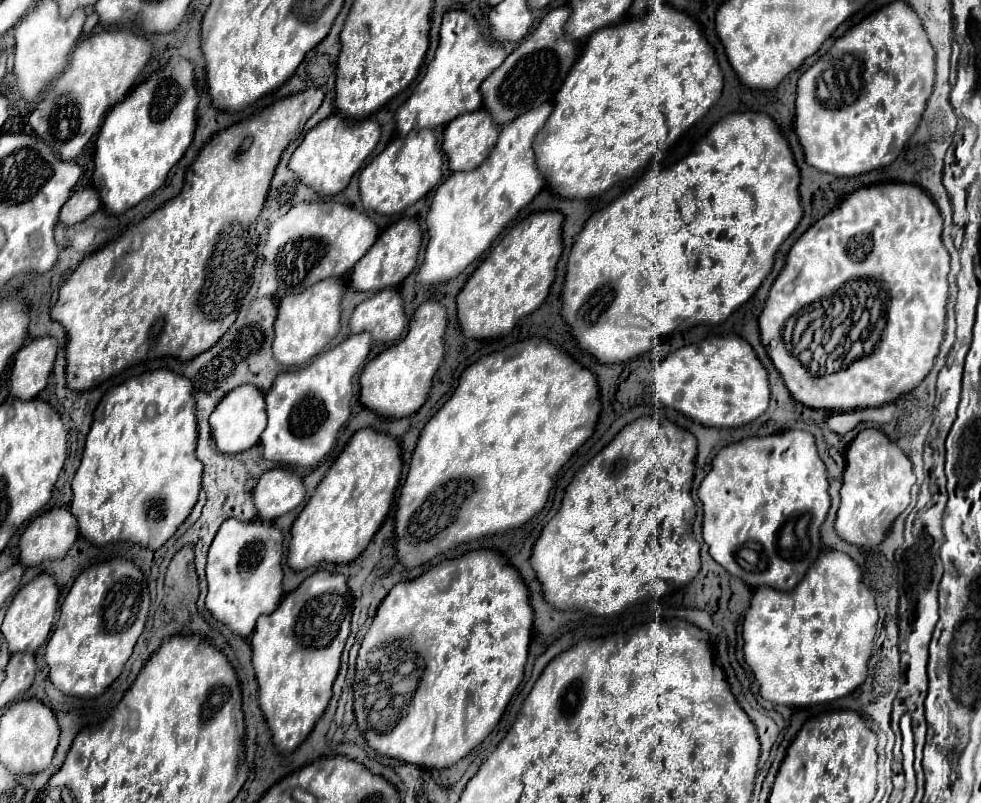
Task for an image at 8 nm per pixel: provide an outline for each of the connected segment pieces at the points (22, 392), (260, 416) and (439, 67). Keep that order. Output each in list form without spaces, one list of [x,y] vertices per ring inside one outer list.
[[[39,337],[23,345],[13,357],[9,395],[21,401],[35,399],[47,385],[49,373],[55,363],[55,353],[57,353],[55,337]]]
[[[241,385],[233,389],[229,395],[225,395],[225,399],[221,399],[209,421],[211,429],[215,431],[217,449],[221,453],[241,453],[245,449],[251,449],[253,445],[259,443],[259,435],[267,425],[263,393],[253,385]]]
[[[447,11],[439,31],[439,47],[427,67],[425,79],[415,87],[413,95],[395,113],[397,133],[405,137],[411,129],[433,129],[439,125],[447,125],[461,113],[481,109],[483,99],[479,93],[479,85],[493,69],[497,69],[505,61],[505,57],[507,53],[503,51],[503,47],[489,43],[469,13]]]

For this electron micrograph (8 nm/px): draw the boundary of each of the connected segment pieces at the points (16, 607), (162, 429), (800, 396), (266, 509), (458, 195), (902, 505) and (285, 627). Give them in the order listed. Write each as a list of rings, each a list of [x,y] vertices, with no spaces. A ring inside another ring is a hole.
[[[43,573],[39,577],[35,577],[31,583],[27,583],[11,601],[5,621],[1,625],[1,633],[7,641],[9,653],[35,653],[45,639],[49,637],[49,631],[53,627],[53,617],[55,617],[55,609],[57,609],[57,599],[59,599],[59,589],[53,581],[51,575]]]
[[[157,369],[107,391],[95,409],[83,459],[71,483],[73,501],[69,511],[77,517],[81,535],[93,545],[131,541],[147,549],[159,549],[189,517],[197,503],[203,463],[195,457],[195,443],[195,399],[187,377],[169,369]]]
[[[877,183],[863,189],[857,189],[847,199],[843,199],[833,211],[813,223],[791,247],[787,253],[787,261],[779,277],[775,279],[765,309],[759,315],[759,331],[761,341],[781,373],[781,379],[795,401],[805,407],[813,409],[829,409],[829,411],[853,411],[853,409],[867,409],[867,407],[881,407],[885,403],[895,401],[899,395],[917,387],[933,367],[933,361],[939,353],[939,343],[943,341],[945,333],[945,303],[949,297],[947,273],[951,267],[949,253],[941,241],[943,219],[933,203],[933,199],[917,185],[909,183]],[[853,279],[873,279],[879,281],[887,291],[887,311],[885,311],[885,329],[881,333],[881,341],[877,349],[853,361],[847,369],[841,369],[832,374],[811,375],[793,355],[789,355],[781,331],[785,321],[801,311],[803,307],[811,305],[813,301],[831,301],[849,281]]]
[[[269,469],[259,477],[259,483],[253,489],[253,503],[257,515],[263,521],[273,521],[305,499],[305,485],[301,477],[287,469]]]
[[[543,103],[513,123],[507,123],[481,167],[467,173],[453,173],[443,185],[439,185],[427,215],[429,243],[425,261],[417,273],[417,283],[427,287],[455,279],[491,247],[505,225],[543,189],[545,179],[541,171],[537,171],[531,145],[551,111],[553,105]]]
[[[863,429],[847,449],[847,467],[843,471],[841,507],[837,511],[835,529],[839,537],[853,545],[875,547],[883,541],[893,521],[907,509],[911,501],[911,487],[915,475],[909,457],[895,447],[885,433],[877,429]]]
[[[317,571],[291,591],[271,615],[257,619],[251,637],[259,707],[279,753],[295,751],[329,705],[339,659],[349,637],[353,597],[343,575]]]

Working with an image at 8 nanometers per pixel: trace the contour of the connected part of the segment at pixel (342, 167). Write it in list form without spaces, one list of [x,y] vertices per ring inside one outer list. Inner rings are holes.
[[[331,115],[329,119],[323,119],[317,127],[313,127],[305,135],[305,139],[295,149],[289,161],[289,169],[315,193],[323,197],[333,197],[341,193],[349,185],[353,173],[361,169],[367,155],[379,143],[379,135],[381,135],[381,127],[375,119],[349,121],[343,119],[341,115]]]

